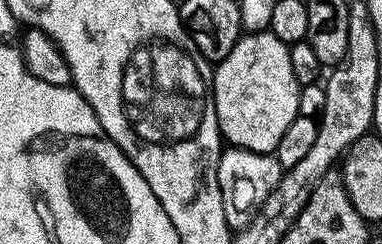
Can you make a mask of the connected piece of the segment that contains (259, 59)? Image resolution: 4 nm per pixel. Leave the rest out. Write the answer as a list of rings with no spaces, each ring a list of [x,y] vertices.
[[[255,31],[242,34],[231,53],[223,57],[213,68],[213,108],[212,114],[221,130],[222,140],[229,147],[238,147],[251,153],[271,155],[276,152],[283,133],[287,133],[291,121],[299,115],[299,97],[301,84],[295,81],[295,72],[291,69],[290,44],[279,41],[270,31]]]

